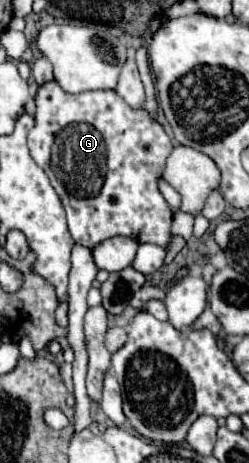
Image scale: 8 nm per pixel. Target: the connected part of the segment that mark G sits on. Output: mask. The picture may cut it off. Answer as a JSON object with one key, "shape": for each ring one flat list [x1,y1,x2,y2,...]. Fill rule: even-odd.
{"shape":[[51,80,39,86,35,102,37,124,29,132,29,150,61,198,73,240,85,248,95,248,107,238,131,236,133,240,151,242,167,250,171,246,173,214,161,196,157,182,165,170,165,160,171,154,173,144,161,124,143,108,131,110,113,90,69,94,61,90,55,80]]}

